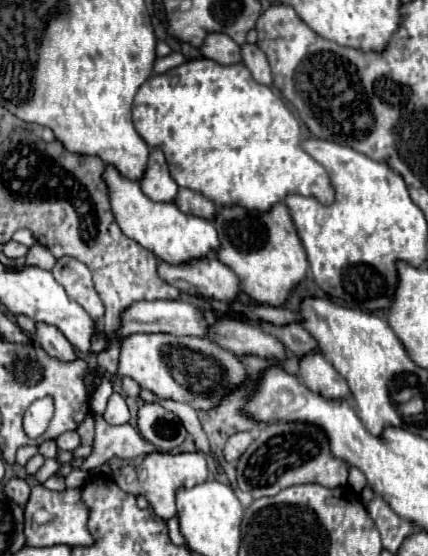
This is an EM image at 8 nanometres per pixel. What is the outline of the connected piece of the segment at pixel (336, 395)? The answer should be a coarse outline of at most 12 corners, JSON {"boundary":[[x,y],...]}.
{"boundary":[[323,355],[301,359],[301,383],[329,401],[353,399]]}

